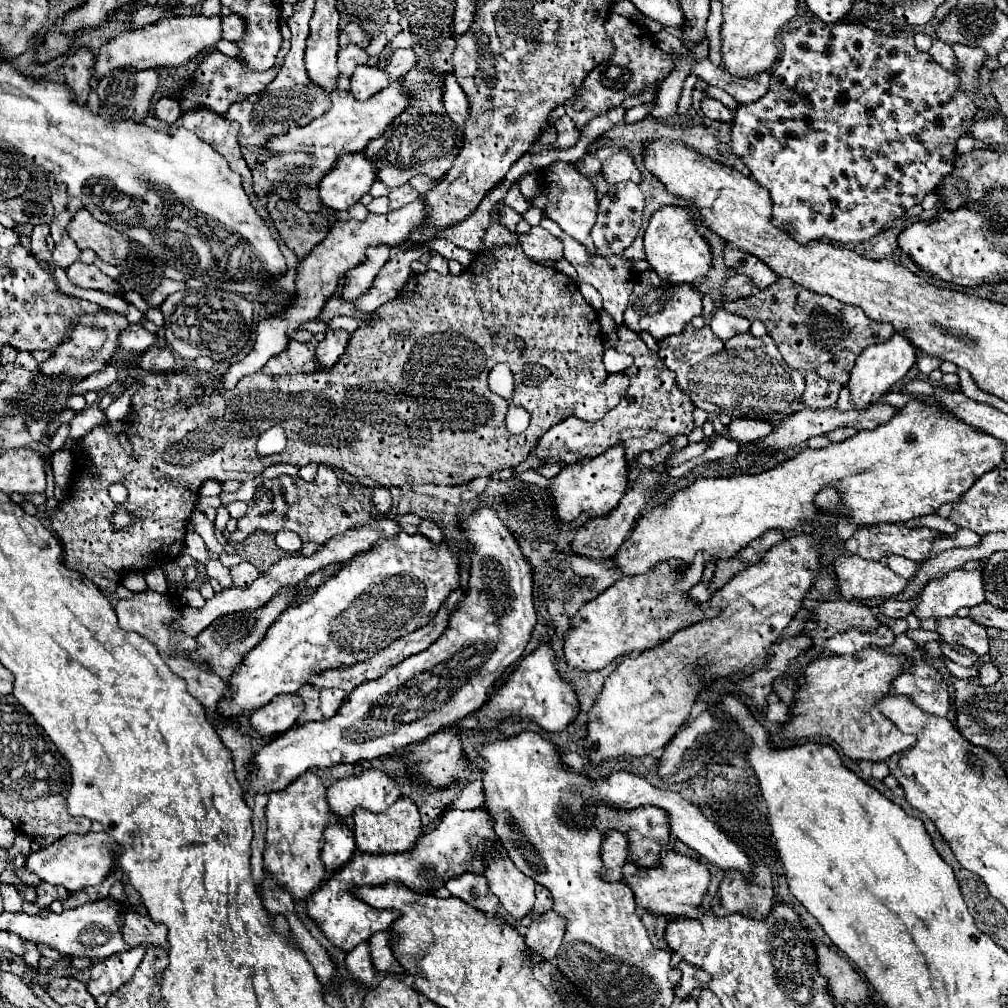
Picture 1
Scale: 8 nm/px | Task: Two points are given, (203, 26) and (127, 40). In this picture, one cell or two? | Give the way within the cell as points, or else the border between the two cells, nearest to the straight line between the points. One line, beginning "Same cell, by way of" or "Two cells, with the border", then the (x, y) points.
Same cell, by way of (165, 45)

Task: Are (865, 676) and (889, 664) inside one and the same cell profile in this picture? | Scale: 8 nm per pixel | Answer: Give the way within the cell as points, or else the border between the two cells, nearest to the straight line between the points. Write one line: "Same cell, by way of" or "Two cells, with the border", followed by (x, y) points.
Same cell, by way of (885, 666)

